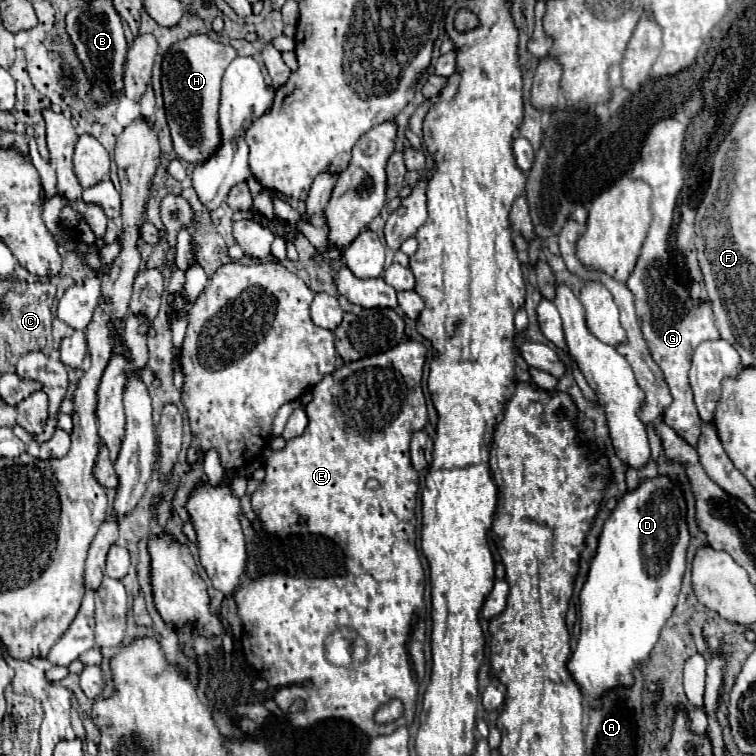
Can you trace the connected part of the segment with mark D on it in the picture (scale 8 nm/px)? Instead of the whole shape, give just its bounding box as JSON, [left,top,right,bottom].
[569,474,687,706]

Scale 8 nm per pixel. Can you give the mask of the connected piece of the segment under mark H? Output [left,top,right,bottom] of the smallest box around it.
[163,36,237,164]

